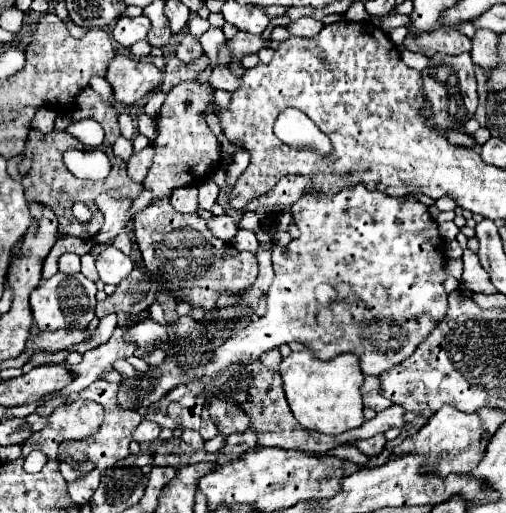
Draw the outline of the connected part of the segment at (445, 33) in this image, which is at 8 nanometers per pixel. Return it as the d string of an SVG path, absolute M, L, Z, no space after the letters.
M439 27L431 33L421 35L421 39L405 39L405 47L407 49L417 49L421 45L421 53L431 57L433 53L447 53L447 55L459 55L465 51L471 51L471 39L467 35L463 35L461 31L453 29L453 27Z

